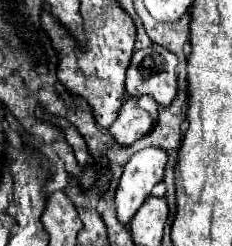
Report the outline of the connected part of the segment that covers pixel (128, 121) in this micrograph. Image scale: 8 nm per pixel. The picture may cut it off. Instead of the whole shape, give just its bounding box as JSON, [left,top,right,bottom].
[108,97,158,147]

